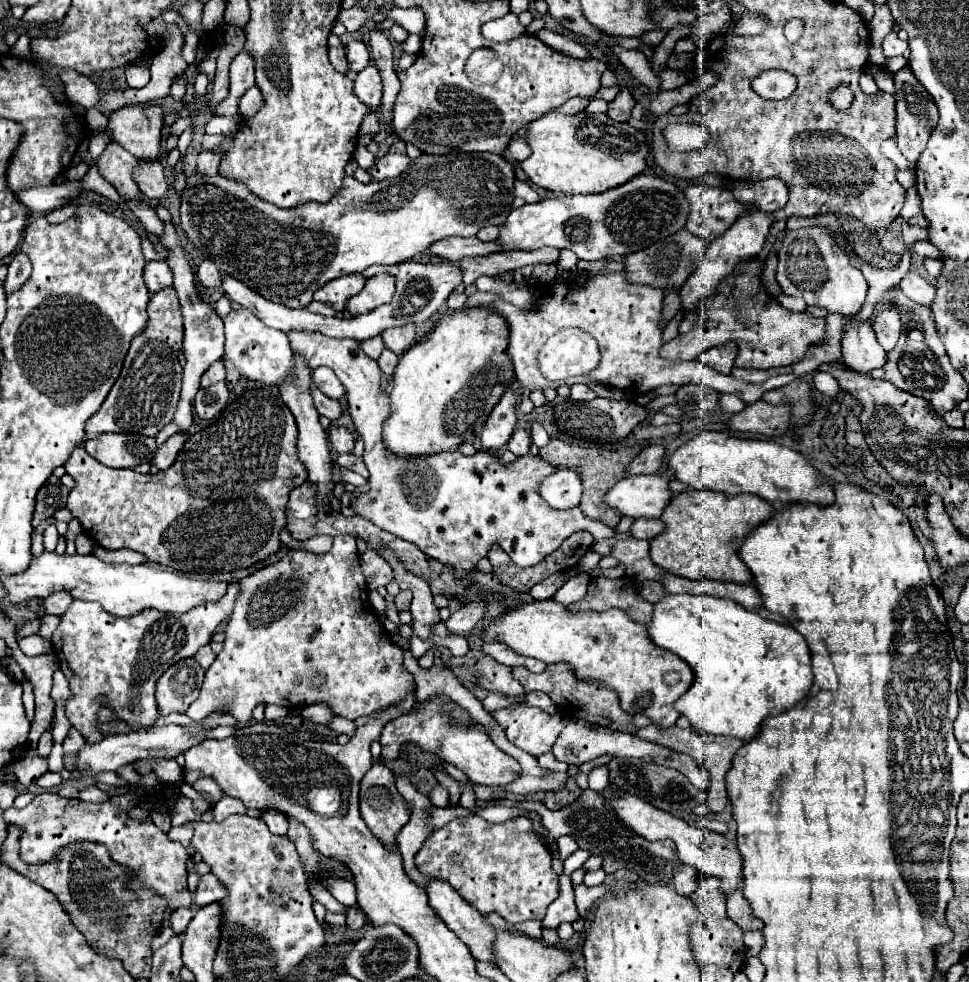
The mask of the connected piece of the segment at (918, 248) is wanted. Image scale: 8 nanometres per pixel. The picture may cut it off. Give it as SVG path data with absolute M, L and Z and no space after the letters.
M921 241L921 243L917 243L917 245L913 247L913 251L919 253L919 255L924 258L942 259L939 250L929 241Z

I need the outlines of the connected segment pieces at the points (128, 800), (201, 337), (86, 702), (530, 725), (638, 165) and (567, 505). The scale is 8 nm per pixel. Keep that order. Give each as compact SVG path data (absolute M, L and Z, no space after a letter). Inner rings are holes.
M45 791L35 795L35 799L23 809L9 807L3 813L3 819L7 827L17 825L23 829L19 839L19 855L23 863L49 863L65 845L73 841L93 841L105 845L109 857L127 871L125 887L129 891L151 889L167 903L171 911L191 907L193 897L187 889L185 847L169 841L167 833L163 833L151 819L145 823L131 821L127 817L127 809L133 805L137 805L135 793L111 797L107 803L87 803L81 799L65 799L57 793Z
M165 223L165 235L159 239L161 245L165 245L171 251L171 257L167 259L167 263L171 265L171 271L175 275L175 291L181 299L181 311L183 311L183 321L185 321L185 339L183 339L183 355L185 355L185 365L183 365L183 381L181 381L181 397L177 403L177 411L173 415L175 425L179 425L177 433L187 433L191 423L193 423L193 399L195 393L199 391L199 379L203 375L203 371L207 371L207 367L213 361L219 361L223 355L223 321L221 317L213 311L213 307L209 303L203 303L197 295L195 289L195 275L191 271L191 265L185 259L183 247L175 235L175 227L173 223Z
M229 583L227 595L219 603L203 603L187 613L141 611L141 615L133 617L115 617L99 607L99 603L89 601L75 601L65 611L61 623L51 635L51 643L59 665L75 677L71 681L73 699L65 707L65 715L73 727L62 744L64 766L71 772L72 779L81 777L73 769L75 755L85 744L85 739L103 739L103 735L95 729L97 711L103 705L97 703L95 697L105 695L109 699L107 707L113 709L121 721L141 727L151 725L159 715L155 701L157 679L173 663L193 657L199 647L211 643L211 635L215 633L217 625L227 621L235 595L237 587L235 583Z
M525 703L515 707L515 711L495 711L493 717L503 727L507 739L533 757L549 753L551 743L555 743L563 723L567 723L561 715L547 715L539 707L529 707Z
M547 113L529 123L527 135L517 137L527 141L531 155L521 161L521 169L537 187L555 191L555 193L599 193L607 191L627 179L639 175L645 169L645 157L649 153L645 135L639 129L633 129L629 123L613 121L603 113Z
M561 469L541 481L539 495L557 511L567 511L579 505L581 499L581 479L571 469Z

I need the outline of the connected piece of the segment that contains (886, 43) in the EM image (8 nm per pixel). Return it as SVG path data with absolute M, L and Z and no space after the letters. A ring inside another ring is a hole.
M891 31L891 33L883 39L881 49L883 49L883 55L891 59L891 57L897 57L897 55L903 55L903 51L907 49L907 43L901 41L901 39L897 37L897 33Z

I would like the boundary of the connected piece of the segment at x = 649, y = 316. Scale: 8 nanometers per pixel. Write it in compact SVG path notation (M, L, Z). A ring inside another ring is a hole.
M625 271L617 273L597 273L589 277L581 287L573 287L563 279L551 281L535 281L533 285L533 303L525 309L519 309L507 303L499 293L483 293L475 291L467 297L463 309L489 309L499 313L509 329L509 345L507 355L513 361L515 377L523 389L558 388L564 381L547 381L537 367L537 361L531 361L531 353L535 353L547 335L573 325L589 335L593 335L601 349L599 367L591 373L591 377L579 378L581 383L599 383L607 387L615 387L621 391L635 389L637 393L649 393L661 385L696 384L713 387L721 393L737 395L745 403L755 403L763 393L783 387L793 381L793 375L771 377L763 383L747 383L739 381L733 375L721 375L715 369L707 367L701 361L667 361L659 355L663 347L663 329L661 329L661 311L663 311L663 289L651 285L629 283Z

